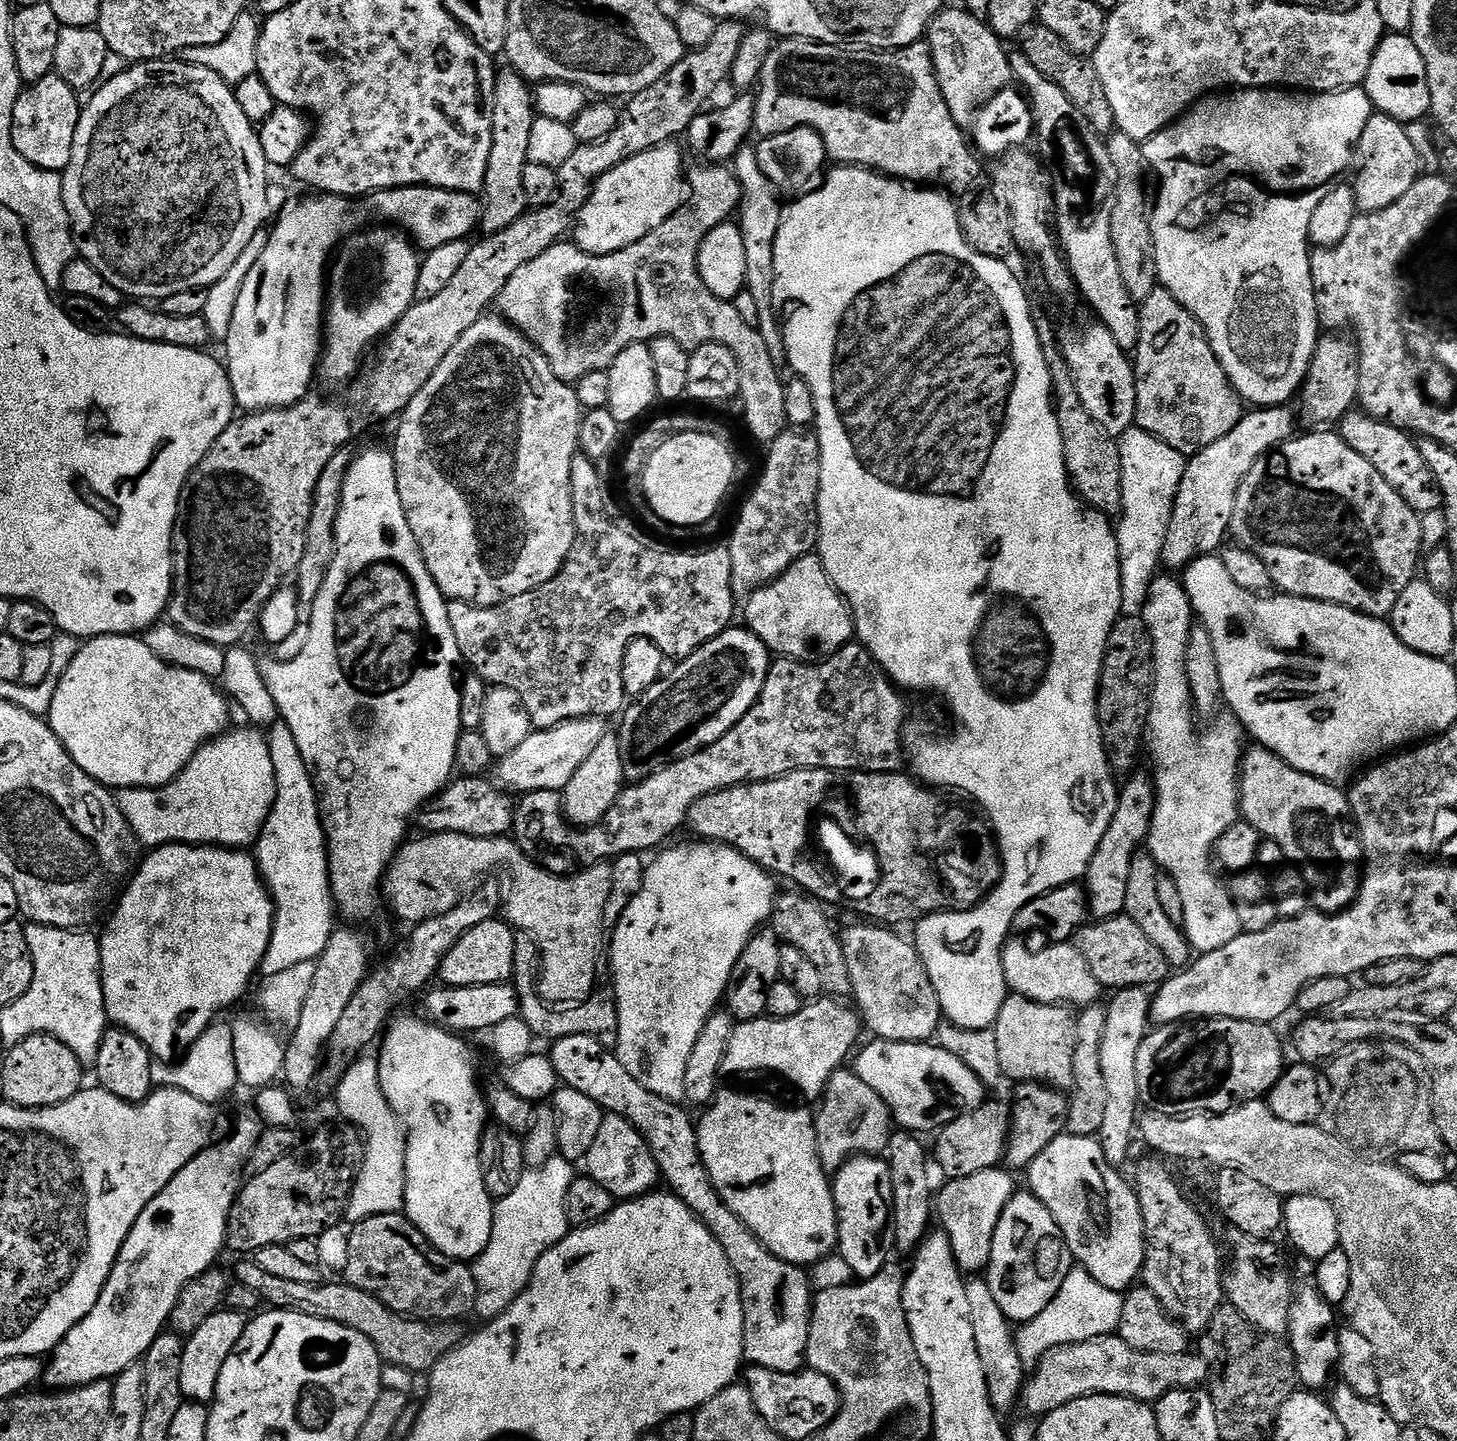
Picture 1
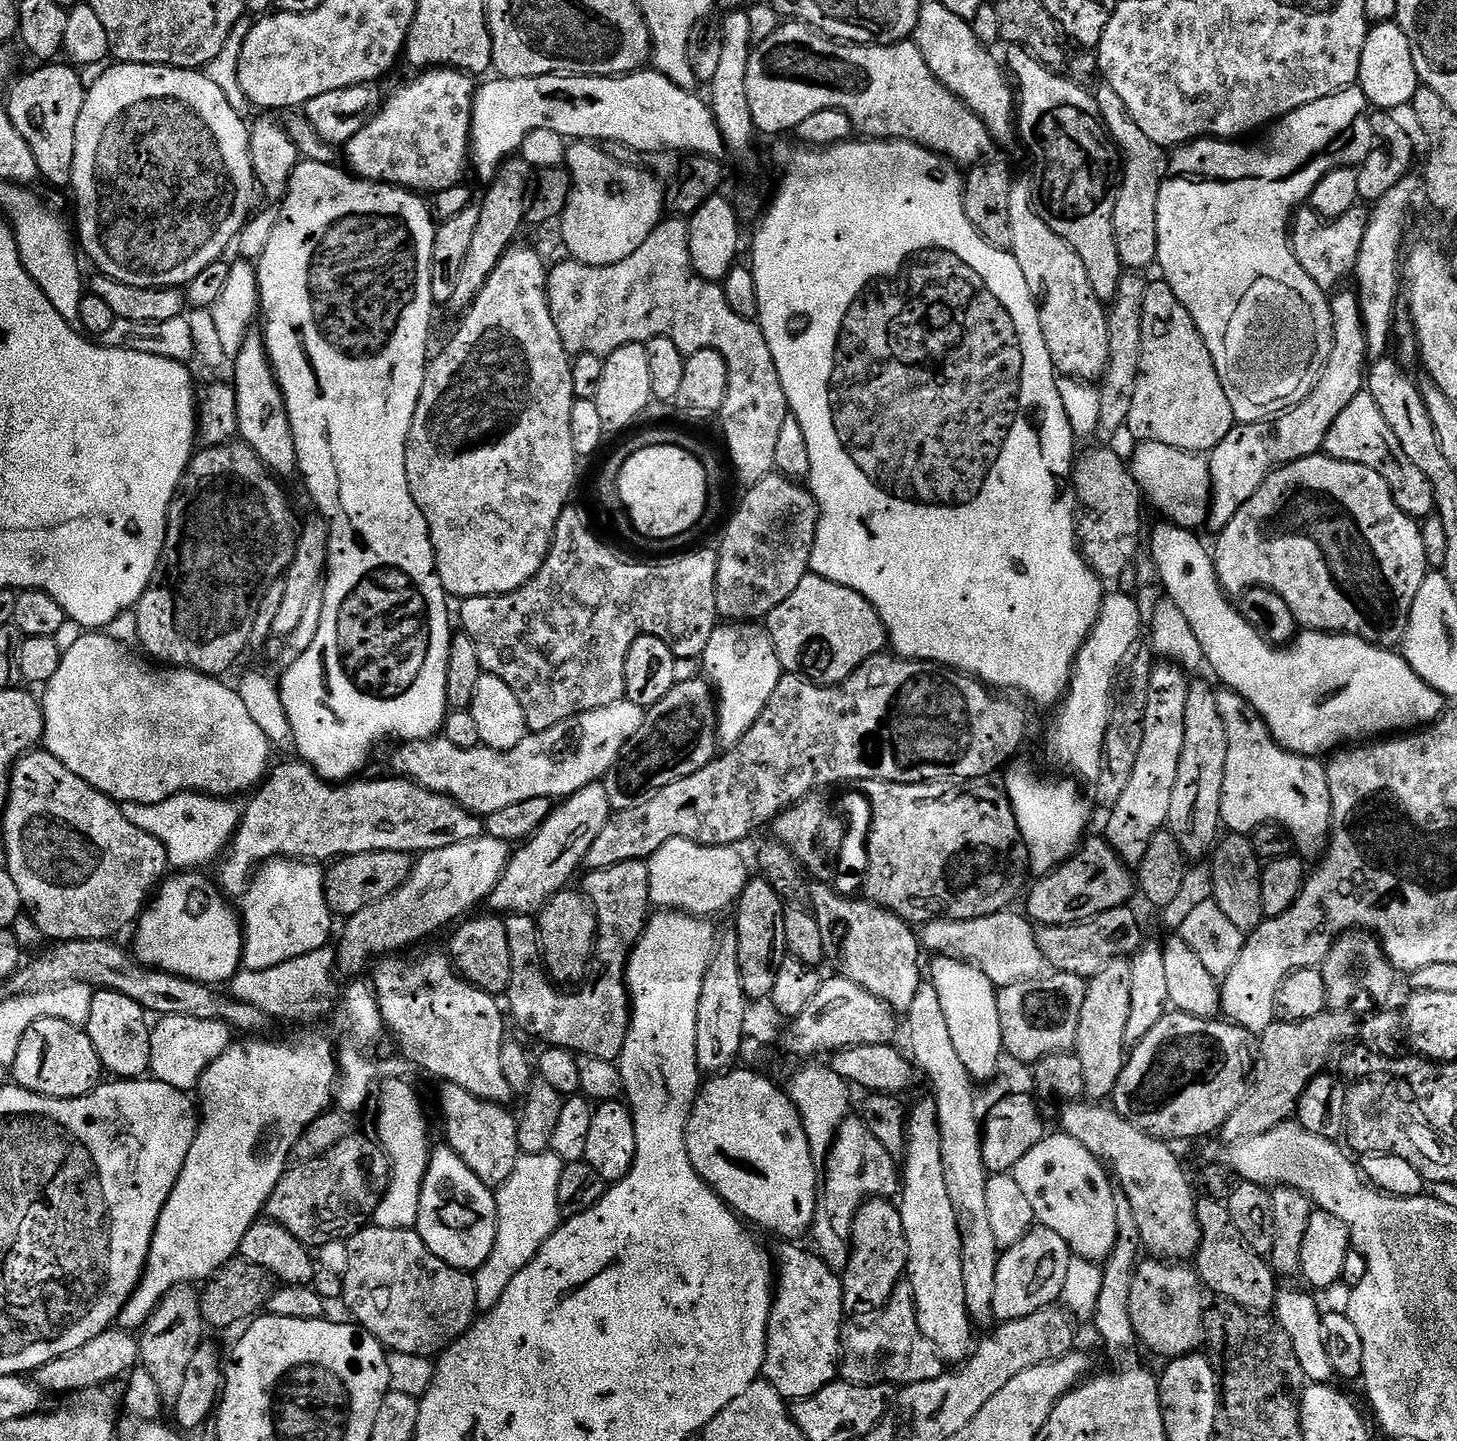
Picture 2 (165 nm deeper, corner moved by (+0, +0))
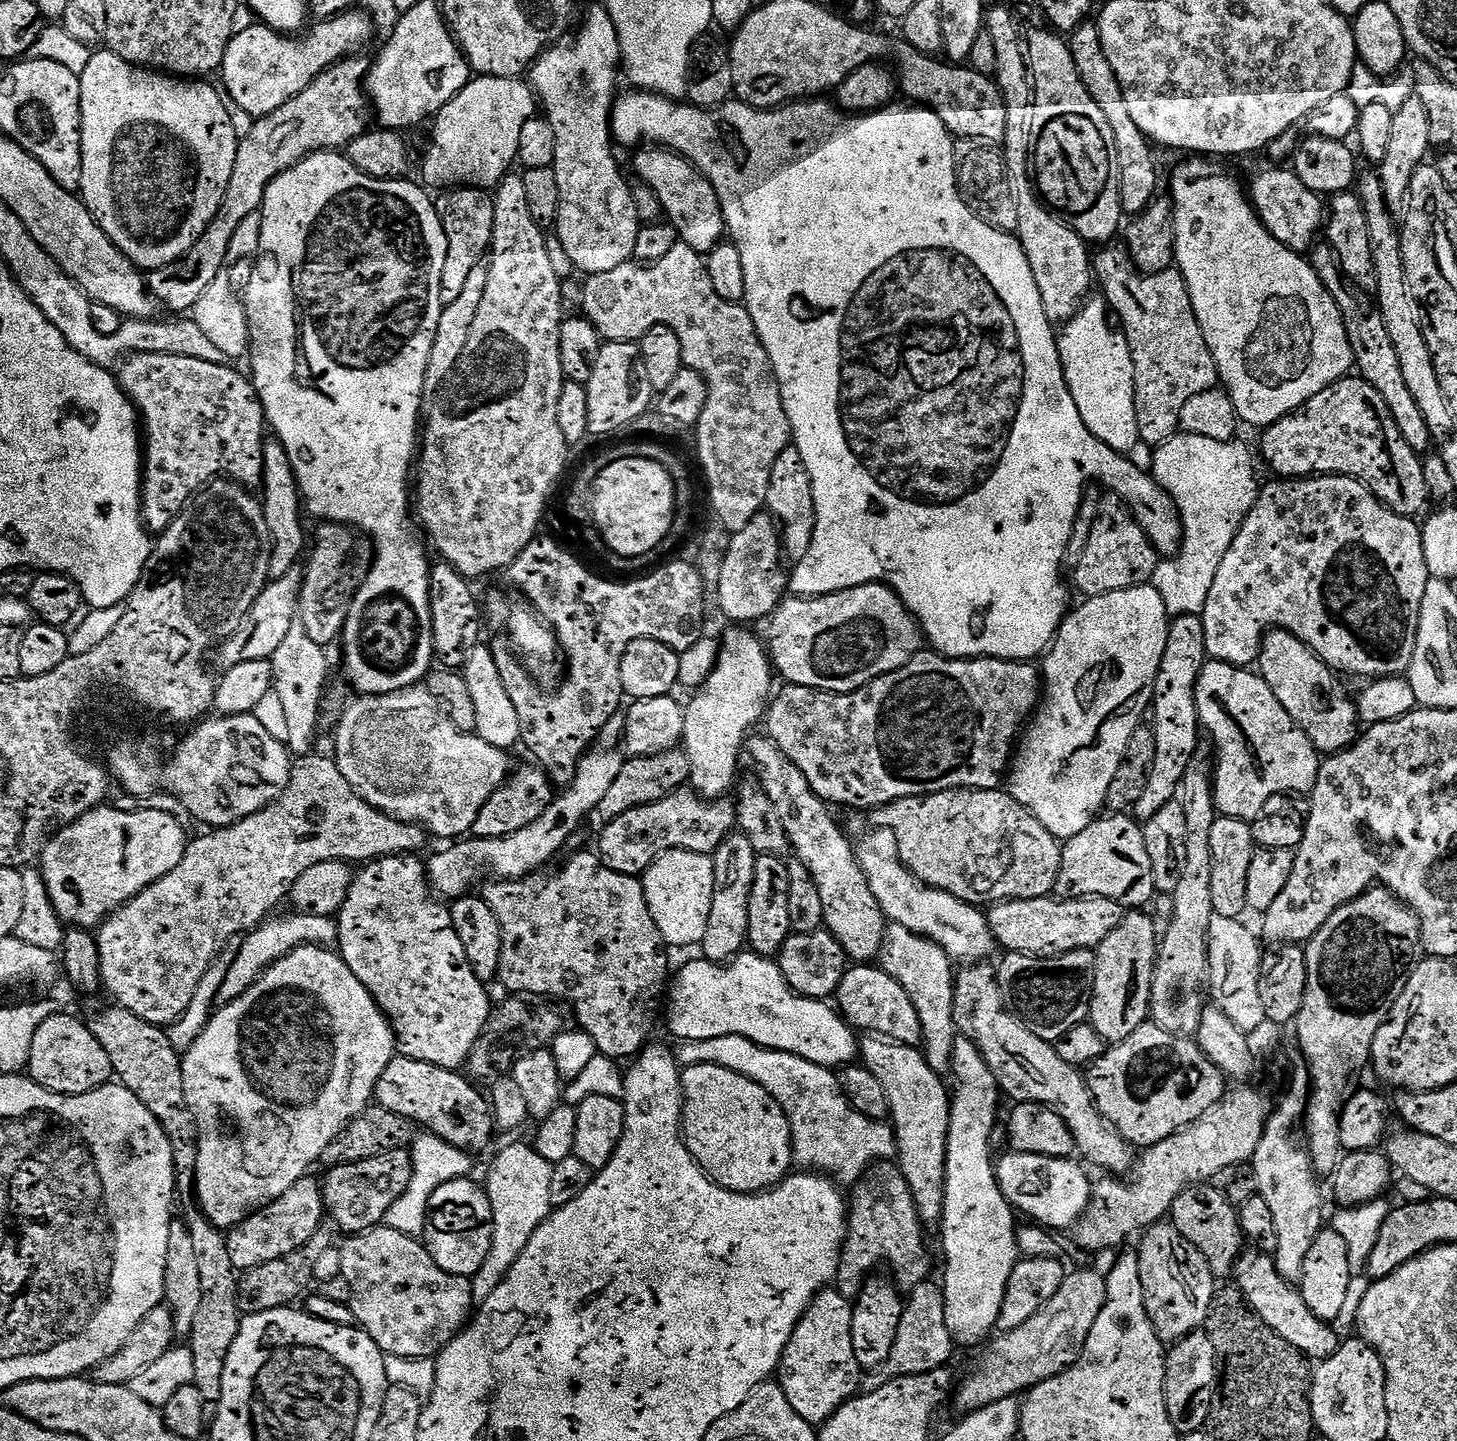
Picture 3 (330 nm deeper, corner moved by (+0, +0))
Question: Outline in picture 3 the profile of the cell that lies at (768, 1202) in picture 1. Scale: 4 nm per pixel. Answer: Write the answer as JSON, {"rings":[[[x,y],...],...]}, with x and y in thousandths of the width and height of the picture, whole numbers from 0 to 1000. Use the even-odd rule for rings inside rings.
{"rings":[[[474,738],[469,742],[467,754],[469,756],[468,785],[474,801],[483,814],[493,823],[502,827],[526,827],[544,813],[544,787],[541,774],[532,762],[520,751],[489,738]]]}

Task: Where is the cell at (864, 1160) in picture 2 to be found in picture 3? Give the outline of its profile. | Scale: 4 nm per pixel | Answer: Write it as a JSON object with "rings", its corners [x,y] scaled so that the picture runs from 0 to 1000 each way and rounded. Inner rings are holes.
{"rings":[[[605,804],[599,807],[593,816],[583,824],[582,836],[582,856],[579,860],[579,867],[575,876],[572,892],[581,902],[587,903],[591,894],[602,882],[603,877],[607,877],[612,883],[612,888],[618,895],[625,895],[630,893],[633,888],[638,888],[640,883],[640,869],[634,861],[636,850],[631,847],[630,840],[627,837],[627,831],[625,829],[625,823],[619,815],[617,807],[612,804]]]}

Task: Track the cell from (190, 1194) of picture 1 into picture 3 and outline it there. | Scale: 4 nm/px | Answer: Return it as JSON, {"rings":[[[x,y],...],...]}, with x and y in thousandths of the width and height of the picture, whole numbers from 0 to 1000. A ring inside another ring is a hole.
{"rings":[[[210,655],[207,658],[202,659],[191,668],[186,669],[165,691],[161,693],[161,695],[158,695],[154,700],[148,700],[139,718],[136,718],[136,723],[133,723],[133,726],[130,726],[130,729],[125,733],[125,751],[128,756],[128,768],[133,773],[133,779],[137,788],[135,829],[137,839],[142,842],[144,848],[147,848],[147,851],[152,854],[159,852],[168,847],[172,842],[181,838],[194,829],[196,829],[196,826],[199,826],[202,820],[212,815],[215,813],[214,807],[216,808],[219,806],[224,795],[229,793],[229,790],[239,781],[239,778],[242,777],[249,769],[256,765],[259,748],[262,748],[262,743],[265,743],[265,740],[272,730],[272,719],[269,717],[266,707],[264,706],[264,702],[257,695],[251,684],[248,684],[248,681],[243,679],[240,670],[237,670],[236,666],[222,656]]]}

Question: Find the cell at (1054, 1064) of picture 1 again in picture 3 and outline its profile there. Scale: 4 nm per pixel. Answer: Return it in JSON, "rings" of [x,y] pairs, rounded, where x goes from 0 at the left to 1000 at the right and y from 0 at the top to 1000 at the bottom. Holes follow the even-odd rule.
{"rings":[[[749,658],[734,659],[725,663],[705,663],[693,661],[684,672],[684,681],[689,697],[712,720],[723,723],[732,715],[745,710],[749,697],[752,661]]]}

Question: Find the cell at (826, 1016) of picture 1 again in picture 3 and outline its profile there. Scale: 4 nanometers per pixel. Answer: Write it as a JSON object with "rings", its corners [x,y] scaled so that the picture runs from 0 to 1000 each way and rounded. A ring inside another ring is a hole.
{"rings":[[[603,670],[583,671],[575,684],[572,697],[585,714],[591,717],[601,718],[625,727],[629,727],[634,721],[633,709],[630,709],[630,701],[627,701],[625,690],[622,690],[622,687],[619,687],[619,684],[616,684],[616,681],[614,681],[614,679]]]}

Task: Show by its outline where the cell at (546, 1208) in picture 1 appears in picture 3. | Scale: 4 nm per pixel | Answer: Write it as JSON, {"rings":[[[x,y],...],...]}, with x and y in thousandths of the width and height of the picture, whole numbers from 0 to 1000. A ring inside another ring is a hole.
{"rings":[[[364,793],[349,794],[338,804],[334,827],[336,831],[339,856],[334,876],[331,876],[329,881],[323,886],[327,904],[336,901],[336,898],[342,895],[353,876],[356,876],[358,867],[361,867],[364,859],[367,859],[367,854],[369,854],[369,851],[372,851],[372,848],[379,843],[377,817],[380,810]]]}

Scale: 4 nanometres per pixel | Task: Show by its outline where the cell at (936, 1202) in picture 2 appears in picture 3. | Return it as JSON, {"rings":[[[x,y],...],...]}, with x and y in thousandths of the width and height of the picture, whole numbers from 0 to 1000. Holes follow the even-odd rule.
{"rings":[[[593,720],[590,722],[590,735],[592,736],[592,740],[597,743],[597,745],[600,745],[600,748],[603,748],[603,751],[605,751],[605,756],[608,756],[608,762],[609,763],[609,771],[611,772],[611,780],[614,783],[615,787],[615,798],[616,800],[616,807],[619,815],[622,817],[622,820],[625,823],[625,829],[627,831],[627,837],[631,843],[631,847],[636,851],[644,850],[648,846],[648,815],[649,815],[649,795],[651,795],[651,785],[652,784],[652,773],[653,772],[653,762],[652,760],[651,753],[648,752],[649,747],[644,744],[642,744],[636,737],[633,729],[631,727],[625,727],[621,724],[616,724],[614,722],[609,720]]]}

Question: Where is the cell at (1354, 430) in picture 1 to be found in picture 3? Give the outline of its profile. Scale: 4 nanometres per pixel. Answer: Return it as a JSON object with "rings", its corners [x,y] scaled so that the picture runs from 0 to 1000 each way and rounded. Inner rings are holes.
{"rings":[[[926,260],[910,268],[907,273],[902,273],[891,285],[871,294],[865,303],[868,303],[865,305],[865,314],[876,331],[926,330],[934,333],[952,353],[961,358],[974,359],[974,355],[981,350],[980,335],[976,329],[977,319],[962,304],[962,298],[960,298],[960,293],[957,293],[949,273],[933,260]]]}

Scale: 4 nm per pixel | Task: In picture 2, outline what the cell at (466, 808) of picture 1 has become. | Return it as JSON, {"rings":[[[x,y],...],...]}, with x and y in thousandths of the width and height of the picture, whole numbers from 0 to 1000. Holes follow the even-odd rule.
{"rings":[[[202,529],[192,530],[190,533],[189,531],[183,541],[178,545],[175,552],[172,553],[174,555],[171,557],[170,561],[169,558],[167,561],[163,576],[159,579],[159,585],[156,586],[150,600],[151,602],[150,613],[157,622],[167,622],[176,603],[183,598],[189,597],[190,595],[228,598],[233,595],[245,594],[249,591],[259,590],[290,593],[303,590],[306,587],[312,587],[314,584],[323,584],[333,579],[333,570],[326,563],[320,562],[314,555],[310,555],[303,550],[296,550],[279,540],[269,540],[272,541],[242,540],[233,543],[222,541],[210,529]]]}

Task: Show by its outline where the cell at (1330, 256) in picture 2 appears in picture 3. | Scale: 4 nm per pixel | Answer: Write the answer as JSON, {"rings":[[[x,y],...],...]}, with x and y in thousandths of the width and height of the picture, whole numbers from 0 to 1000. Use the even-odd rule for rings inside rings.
{"rings":[[[886,116],[866,117],[860,124],[859,130],[858,128],[858,138],[859,144],[862,145],[862,149],[865,151],[865,153],[869,157],[869,160],[880,171],[883,171],[887,175],[895,176],[904,169],[905,164],[903,163],[905,161],[907,163],[910,155],[909,139],[904,133],[899,132],[899,129],[896,129],[896,126],[894,126],[894,124],[891,124]]]}

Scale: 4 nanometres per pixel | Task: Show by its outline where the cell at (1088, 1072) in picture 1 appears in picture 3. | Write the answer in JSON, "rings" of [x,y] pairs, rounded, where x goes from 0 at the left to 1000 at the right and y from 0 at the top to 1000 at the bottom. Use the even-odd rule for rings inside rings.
{"rings":[[[786,632],[772,634],[770,640],[762,647],[759,654],[751,659],[752,661],[752,678],[749,688],[749,697],[747,708],[756,718],[758,725],[769,724],[781,712],[789,710],[791,696],[791,677],[793,672],[795,644]]]}

